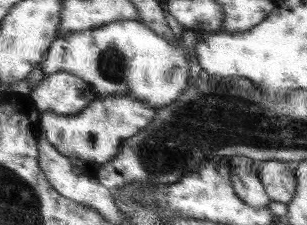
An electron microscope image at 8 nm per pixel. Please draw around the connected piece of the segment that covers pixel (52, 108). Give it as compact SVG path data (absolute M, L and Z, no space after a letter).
M54 72L31 89L27 100L32 100L40 113L66 115L78 114L97 98L84 79L68 72Z

